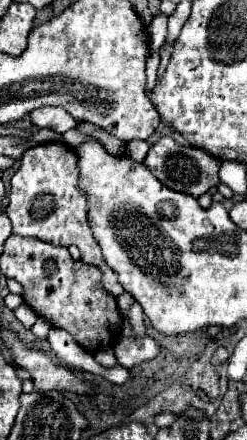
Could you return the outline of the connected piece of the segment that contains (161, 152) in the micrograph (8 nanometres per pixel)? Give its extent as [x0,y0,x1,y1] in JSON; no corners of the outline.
[145,137,221,197]

